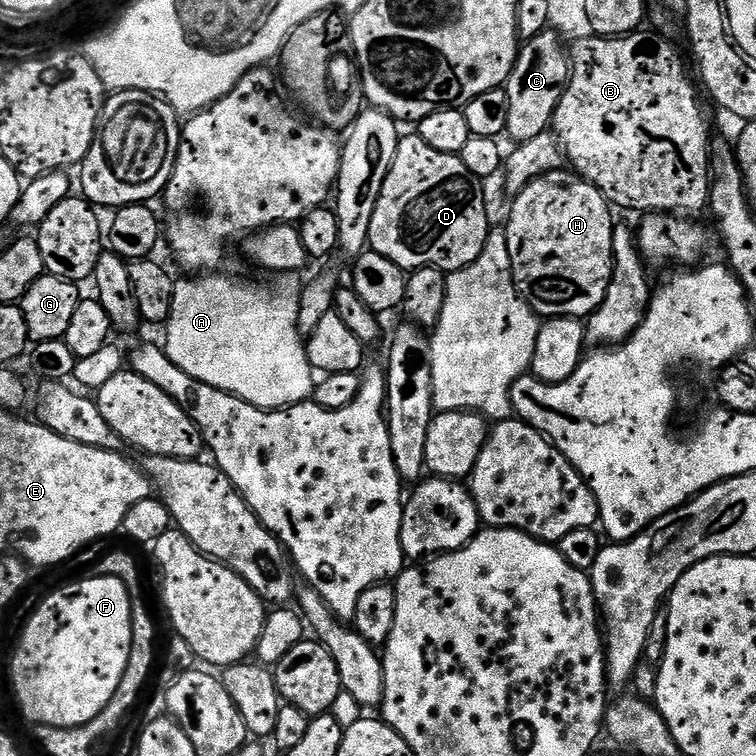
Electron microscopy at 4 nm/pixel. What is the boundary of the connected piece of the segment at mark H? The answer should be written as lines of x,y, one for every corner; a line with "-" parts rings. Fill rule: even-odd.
553,170
550,172
545,172
543,176
539,176
538,179
530,181
529,184
525,186
522,191
515,193
514,199
516,200
512,204
512,213
508,216
508,229
504,232
504,240
508,243
508,260
512,263
512,274
510,270
510,283
515,288
518,296
521,300
524,301
525,304
528,305
529,308
532,309
533,312
536,313
537,316
541,318
555,318
558,316
571,316
573,318
587,318
591,316
593,310
597,308
602,302
602,298
606,294
606,290
608,289
608,279
612,276
612,233
614,231
614,223
612,224
612,216
608,211
610,211
610,205
607,200
604,199
604,196
601,192
595,188
594,185
589,184
588,181
582,179
580,176
576,175
575,172
571,170

